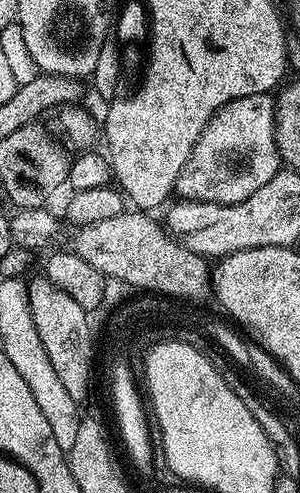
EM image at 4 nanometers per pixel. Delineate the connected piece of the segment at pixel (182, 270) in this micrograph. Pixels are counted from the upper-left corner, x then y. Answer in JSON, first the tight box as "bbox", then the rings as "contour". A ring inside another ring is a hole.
{"bbox":[67,209,211,299],"contour":[[[126,209],[119,217],[111,217],[107,221],[95,221],[95,225],[83,225],[76,228],[67,243],[68,250],[75,252],[87,265],[95,265],[99,273],[110,280],[118,279],[129,287],[142,287],[145,293],[156,293],[158,296],[177,299],[201,299],[211,291],[211,263],[204,255],[197,255],[174,239],[160,222],[153,220],[152,214],[140,209]]]}

